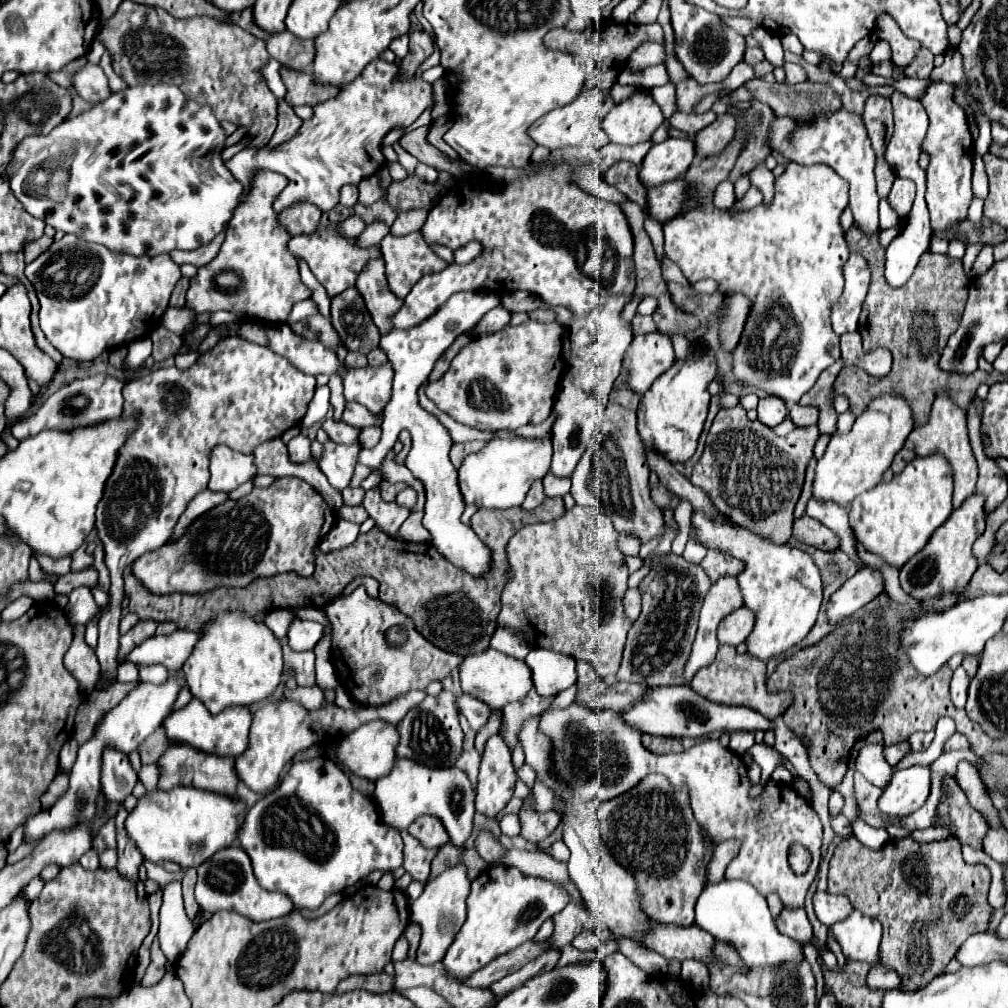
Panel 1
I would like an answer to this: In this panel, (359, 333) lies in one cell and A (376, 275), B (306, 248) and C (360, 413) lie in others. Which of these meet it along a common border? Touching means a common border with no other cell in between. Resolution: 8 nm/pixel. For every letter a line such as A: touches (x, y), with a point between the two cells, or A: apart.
A: touches (368, 310)
B: touches (342, 290)
C: apart

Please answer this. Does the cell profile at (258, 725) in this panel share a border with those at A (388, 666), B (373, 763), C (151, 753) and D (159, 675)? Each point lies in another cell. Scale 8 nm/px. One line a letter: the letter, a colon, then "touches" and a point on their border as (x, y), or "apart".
A: touches (392, 700)
B: touches (368, 722)
C: apart
D: apart

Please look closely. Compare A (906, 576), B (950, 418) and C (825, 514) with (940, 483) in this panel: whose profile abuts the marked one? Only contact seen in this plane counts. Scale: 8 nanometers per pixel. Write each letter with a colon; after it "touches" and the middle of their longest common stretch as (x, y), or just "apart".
A: touches (929, 539)
B: touches (948, 467)
C: touches (851, 526)

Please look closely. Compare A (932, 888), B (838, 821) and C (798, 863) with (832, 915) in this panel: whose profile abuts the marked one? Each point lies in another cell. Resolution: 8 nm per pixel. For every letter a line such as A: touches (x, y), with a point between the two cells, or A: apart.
A: touches (844, 895)
B: apart
C: apart

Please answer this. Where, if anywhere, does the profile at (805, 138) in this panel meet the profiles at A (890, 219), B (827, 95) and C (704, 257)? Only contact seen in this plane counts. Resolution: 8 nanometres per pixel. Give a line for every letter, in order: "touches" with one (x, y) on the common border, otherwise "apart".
A: touches (878, 214)
B: touches (809, 122)
C: touches (833, 170)

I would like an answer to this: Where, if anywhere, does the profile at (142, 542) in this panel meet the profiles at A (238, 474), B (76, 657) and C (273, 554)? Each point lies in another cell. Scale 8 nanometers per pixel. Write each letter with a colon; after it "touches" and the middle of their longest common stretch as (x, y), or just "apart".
A: touches (210, 454)
B: touches (97, 660)
C: touches (150, 550)

